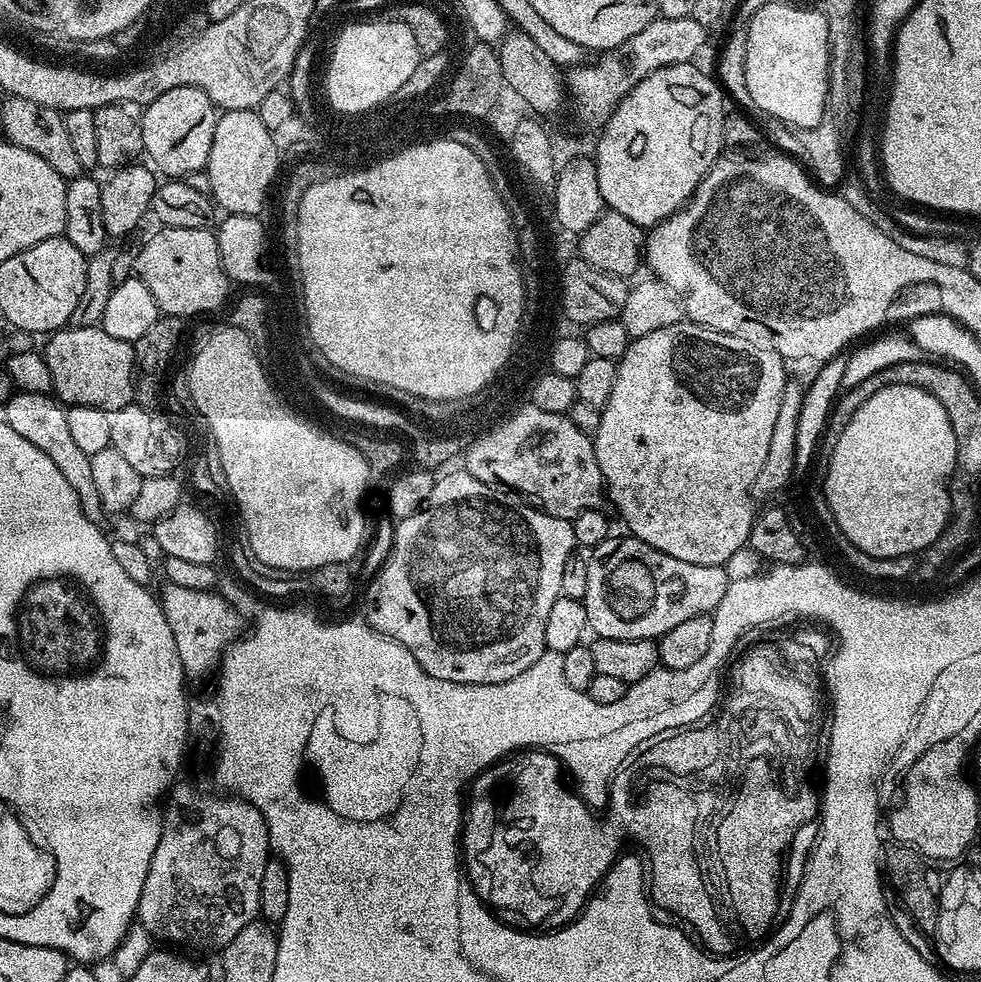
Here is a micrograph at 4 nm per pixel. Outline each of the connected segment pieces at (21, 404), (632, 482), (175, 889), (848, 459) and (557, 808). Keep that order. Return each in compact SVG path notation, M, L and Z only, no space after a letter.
M17 391L2 405L2 418L7 424L14 426L14 434L24 439L24 443L38 446L38 450L46 454L50 462L54 462L64 481L74 486L74 494L78 494L84 513L93 518L99 517L102 509L98 490L94 487L94 477L90 475L90 456L82 454L82 449L75 444L74 438L70 438L70 429L66 426L65 405L42 392L30 394Z
M691 322L654 330L654 334L635 337L629 343L616 366L614 390L610 390L606 406L600 409L600 421L598 430L592 436L592 445L598 458L598 466L604 475L607 499L608 496L612 499L613 506L620 511L625 526L632 531L629 533L635 539L646 542L654 550L662 550L664 556L678 558L680 564L702 566L727 565L727 560L740 547L744 548L748 544L754 519L752 487L762 470L762 462L766 462L766 450L770 450L770 437L774 434L774 421L778 419L778 406L782 406L782 390L786 379L784 368L786 361L777 352L750 346L746 338L734 338L730 334L722 334L713 328Z
M183 782L173 784L167 793L162 808L162 834L154 858L150 858L150 870L146 870L146 882L142 882L142 894L136 907L138 924L152 936L165 936L176 944L222 950L242 926L260 916L262 870L266 870L270 858L268 827L254 805L232 794L219 795L200 800L199 790Z
M891 384L878 390L878 394L870 394L870 398L866 398L866 402L862 402L862 406L858 406L858 410L854 410L850 422L846 422L846 430L842 430L838 446L835 447L832 456L826 460L826 466L828 466L828 473L824 476L822 491L826 502L829 503L831 513L834 514L834 520L841 528L842 534L858 550L865 551L866 554L872 555L876 559L898 558L900 555L915 557L917 554L923 553L924 549L929 548L940 537L952 515L950 481L957 466L954 430L950 426L950 418L942 406L942 402L938 402L938 398L934 398L934 394L930 394L918 386Z
M512 744L512 748L504 748L504 752L496 752L492 760L486 761L486 766L482 766L467 789L456 788L455 871L460 872L468 896L480 904L480 912L484 912L492 924L500 924L500 928L508 928L508 932L516 932L516 936L548 940L548 936L560 936L560 932L576 928L576 924L588 916L588 908L592 908L592 900L600 896L600 888L608 884L616 860L636 860L636 864L640 864L640 892L644 892L644 904L648 904L652 920L664 924L664 928L680 928L678 922L669 922L660 913L656 900L664 896L654 891L659 880L650 874L650 854L630 842L625 817L600 821L596 816L605 811L606 805L580 799L576 785L571 783L573 778L572 764L566 764L556 748L548 748L548 744Z

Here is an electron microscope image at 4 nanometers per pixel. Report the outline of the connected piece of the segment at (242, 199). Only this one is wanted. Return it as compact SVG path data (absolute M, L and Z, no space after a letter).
M250 108L221 111L216 117L214 142L210 146L210 158L206 169L210 178L211 199L219 207L221 204L225 213L234 216L260 216L266 208L263 193L268 185L268 176L272 176L274 170L282 167L280 155L281 149L276 146L271 130L262 123L259 111Z

